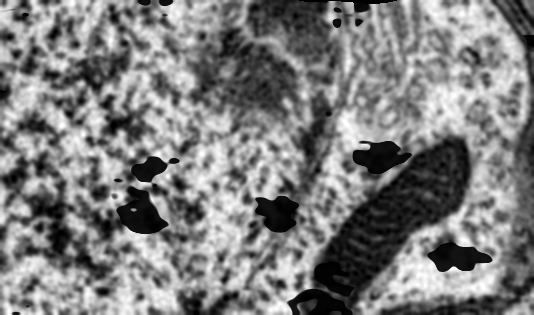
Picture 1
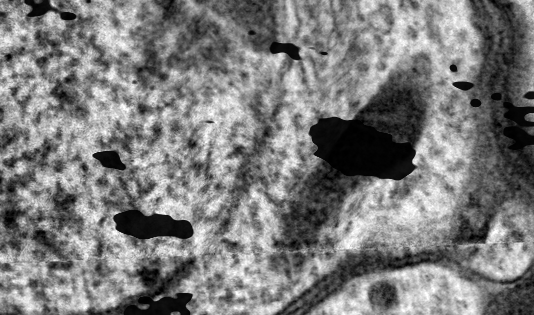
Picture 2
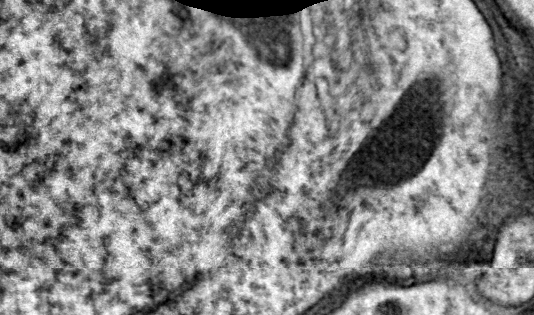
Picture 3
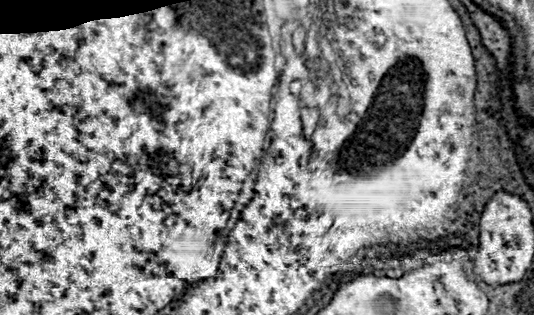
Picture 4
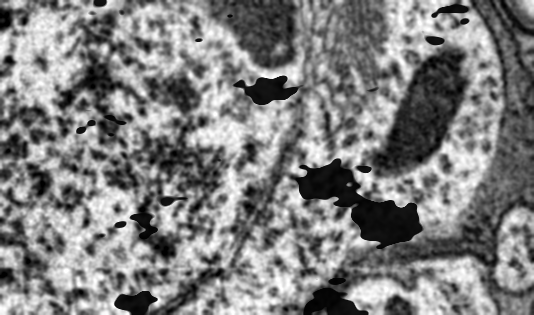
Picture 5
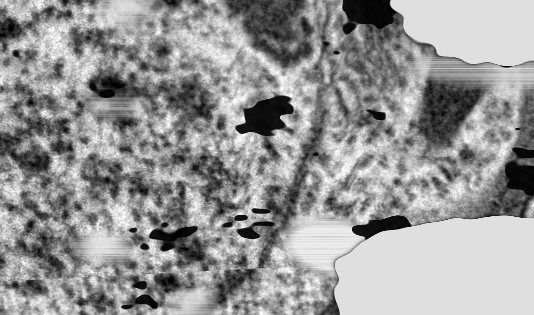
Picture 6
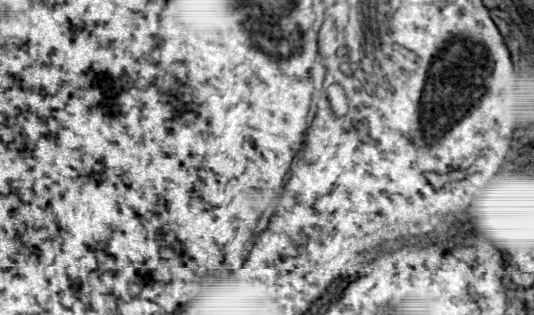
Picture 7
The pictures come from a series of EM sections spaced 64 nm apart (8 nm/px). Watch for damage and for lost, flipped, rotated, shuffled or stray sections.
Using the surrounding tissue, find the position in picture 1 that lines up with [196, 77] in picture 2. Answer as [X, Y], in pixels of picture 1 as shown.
[251, 112]

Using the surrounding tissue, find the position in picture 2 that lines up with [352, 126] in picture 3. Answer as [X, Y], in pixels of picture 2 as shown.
[340, 108]

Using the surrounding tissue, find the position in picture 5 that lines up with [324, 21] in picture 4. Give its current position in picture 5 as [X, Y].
[357, 24]

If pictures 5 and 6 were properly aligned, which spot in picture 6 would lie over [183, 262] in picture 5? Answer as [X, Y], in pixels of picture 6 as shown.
[209, 265]

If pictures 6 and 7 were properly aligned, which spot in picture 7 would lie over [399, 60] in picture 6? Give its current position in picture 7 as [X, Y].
[391, 69]

